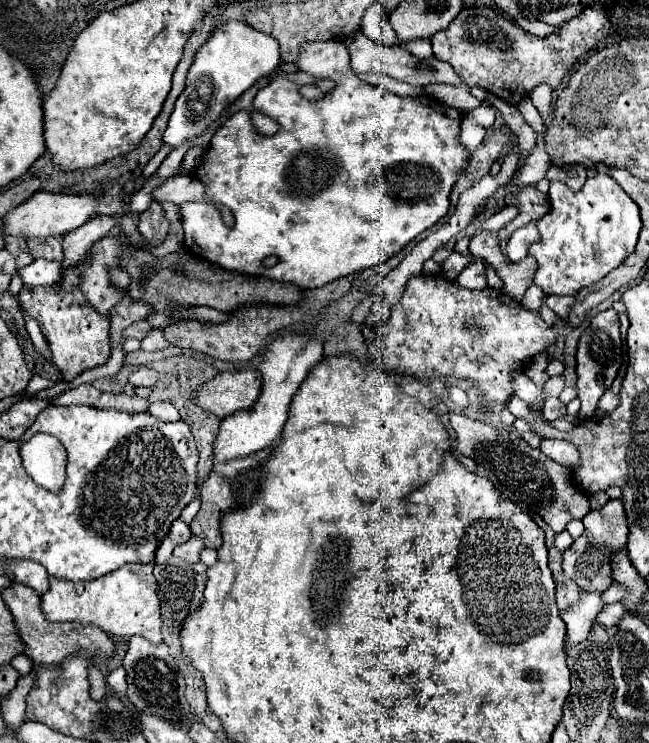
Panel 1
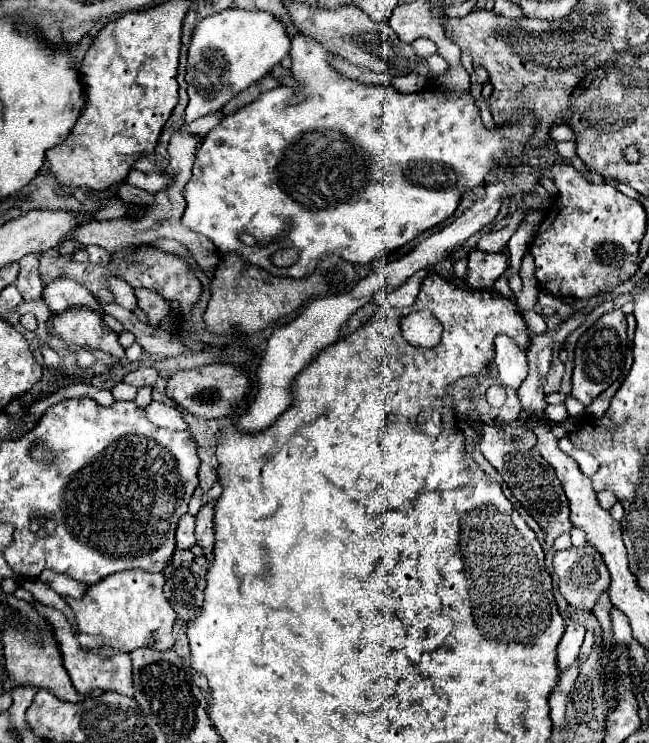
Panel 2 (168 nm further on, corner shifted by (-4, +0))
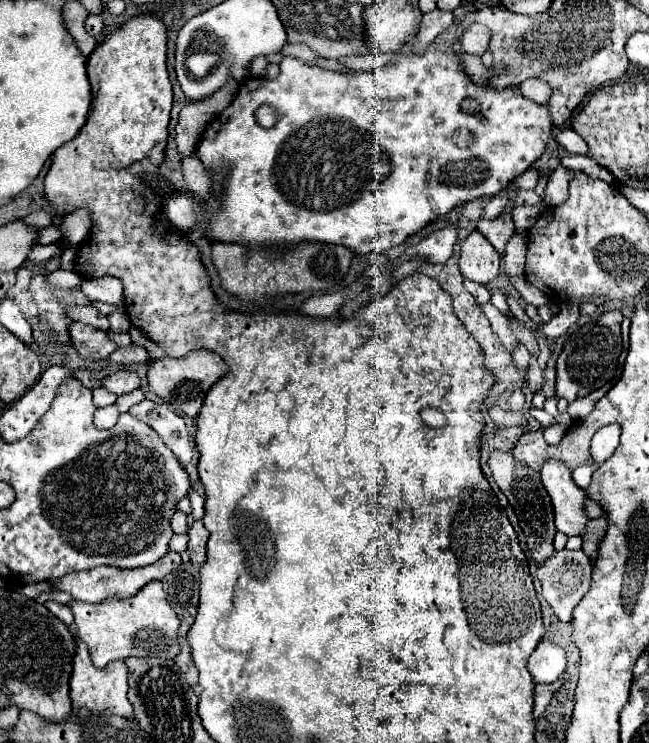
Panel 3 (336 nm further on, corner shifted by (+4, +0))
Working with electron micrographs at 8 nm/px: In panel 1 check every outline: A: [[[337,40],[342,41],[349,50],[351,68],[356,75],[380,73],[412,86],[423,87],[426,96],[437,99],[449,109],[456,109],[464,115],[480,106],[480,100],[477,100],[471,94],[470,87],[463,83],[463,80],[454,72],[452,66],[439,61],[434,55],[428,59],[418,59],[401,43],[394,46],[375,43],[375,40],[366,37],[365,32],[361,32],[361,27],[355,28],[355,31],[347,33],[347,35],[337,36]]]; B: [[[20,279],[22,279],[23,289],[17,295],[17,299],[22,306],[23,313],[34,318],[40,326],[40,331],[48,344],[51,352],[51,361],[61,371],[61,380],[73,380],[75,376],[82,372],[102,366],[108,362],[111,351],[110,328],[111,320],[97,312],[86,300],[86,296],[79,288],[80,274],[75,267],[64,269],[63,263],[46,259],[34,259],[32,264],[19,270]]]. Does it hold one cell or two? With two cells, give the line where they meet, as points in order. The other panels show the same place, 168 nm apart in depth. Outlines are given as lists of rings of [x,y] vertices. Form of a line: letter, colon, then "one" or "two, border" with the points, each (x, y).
A: two, border (463, 84), (428, 83), (423, 87)
B: two, border (64, 269), (57, 285), (37, 286), (30, 289), (25, 286), (23, 287)

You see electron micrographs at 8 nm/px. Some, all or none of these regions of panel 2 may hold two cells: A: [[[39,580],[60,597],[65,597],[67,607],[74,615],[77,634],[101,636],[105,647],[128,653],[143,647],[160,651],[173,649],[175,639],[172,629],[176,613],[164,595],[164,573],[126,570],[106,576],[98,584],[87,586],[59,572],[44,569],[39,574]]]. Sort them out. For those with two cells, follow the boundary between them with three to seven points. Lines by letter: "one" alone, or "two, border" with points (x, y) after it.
A: two, border (88, 586), (81, 596), (65, 597)

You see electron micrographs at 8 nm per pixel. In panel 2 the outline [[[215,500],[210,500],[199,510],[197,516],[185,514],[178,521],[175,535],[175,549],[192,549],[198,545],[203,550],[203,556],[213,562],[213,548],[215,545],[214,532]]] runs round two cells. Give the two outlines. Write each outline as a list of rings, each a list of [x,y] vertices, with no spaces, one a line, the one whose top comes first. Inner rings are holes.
[[[210,500],[195,516],[195,536],[197,545],[203,550],[203,556],[213,562],[213,548],[215,545],[214,532],[215,500]]]
[[[185,514],[181,516],[180,521],[178,521],[175,535],[175,549],[192,549],[195,545],[197,545],[197,538],[195,536],[195,517],[191,516],[191,514]]]

